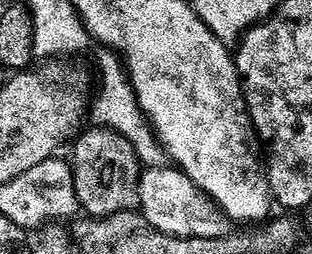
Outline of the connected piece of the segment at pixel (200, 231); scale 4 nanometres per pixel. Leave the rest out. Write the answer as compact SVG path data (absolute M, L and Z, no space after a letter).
M164 164L150 165L142 168L141 176L137 178L139 212L145 216L147 223L151 223L151 227L159 231L167 231L171 235L183 235L184 237L222 237L231 232L229 216L222 212L198 185L191 183L180 169L165 168Z

